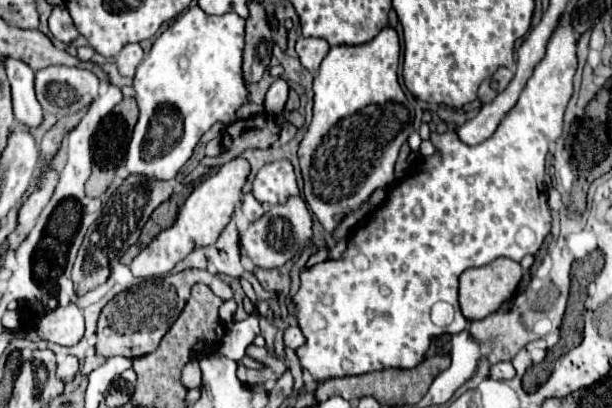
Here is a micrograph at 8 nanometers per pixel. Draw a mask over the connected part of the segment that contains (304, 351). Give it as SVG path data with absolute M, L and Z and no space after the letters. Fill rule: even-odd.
M567 16L561 18L561 24L557 26L555 34L551 36L549 44L547 44L547 54L545 58L535 66L535 72L533 76L529 78L525 90L521 92L521 98L519 102L511 108L511 112L507 112L507 116L501 120L501 124L497 126L497 130L493 132L491 138L487 138L485 142L477 144L477 146L467 146L459 140L457 136L457 130L447 130L443 134L437 134L437 132L431 132L431 142L433 146L437 148L437 152L433 156L427 156L427 158L419 158L403 178L395 180L389 188L387 188L387 196L385 196L385 202L379 204L369 216L367 220L359 222L355 228L353 228L353 236L349 238L349 244L347 244L347 250L341 254L339 260L325 260L325 262L319 262L311 268L301 268L301 274L299 274L299 290L293 294L293 304L295 304L295 316L297 316L297 322L299 322L299 328L305 336L305 344L299 346L295 352L299 356L299 362L305 370L311 372L311 376L315 380L329 380L329 378L339 378L339 376L353 376L353 374L367 374L367 372L373 372L373 370L387 370L387 368L403 368L403 370L409 370L409 368L415 368L417 364L423 362L425 358L425 352L429 350L429 342L433 336L439 336L439 334L459 334L467 328L469 320L461 314L459 310L459 304L457 304L457 280L459 280L459 274L467 268L473 268L473 266L485 266L489 262L493 262L495 258L511 258L515 262L521 262L523 256L527 254L535 254L545 236L549 234L551 230L551 210L547 206L547 186L543 184L543 178L545 178L545 156L547 156L547 150L549 150L549 144L555 142L559 136L561 136L561 128L563 128L563 114L565 114L565 108L567 108L567 102L573 94L573 74L577 70L577 42L575 42L575 32L567 20ZM435 302L449 302L453 304L455 308L455 320L449 324L449 326L435 326L431 322L431 306ZM367 310L375 310L375 318L369 320L367 316Z

